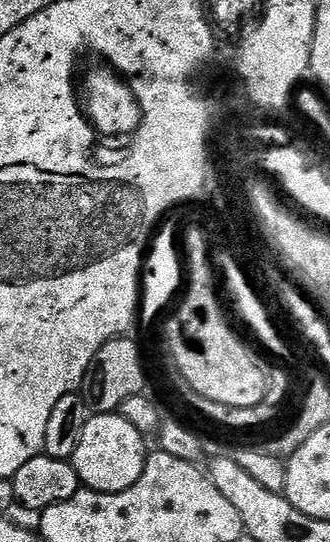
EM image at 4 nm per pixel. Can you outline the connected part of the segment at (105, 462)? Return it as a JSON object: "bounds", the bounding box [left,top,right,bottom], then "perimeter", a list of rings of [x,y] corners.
{"bounds":[71,412,145,493],"perimeter":[[[119,412],[93,415],[82,431],[78,451],[74,451],[71,459],[81,486],[99,493],[117,493],[134,487],[144,470],[144,441],[145,434],[137,431],[134,423],[120,416]]]}

